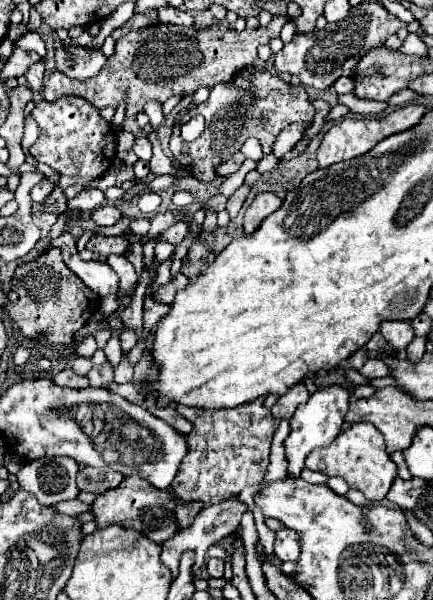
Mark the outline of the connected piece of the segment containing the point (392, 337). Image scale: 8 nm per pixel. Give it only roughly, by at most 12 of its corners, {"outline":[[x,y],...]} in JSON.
{"outline":[[386,321],[380,333],[396,351],[414,339],[410,321]]}

